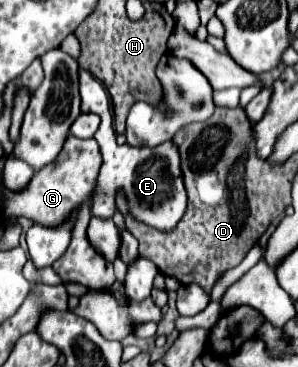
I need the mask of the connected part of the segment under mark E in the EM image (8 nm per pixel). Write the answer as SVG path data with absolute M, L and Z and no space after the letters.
M80 69L80 95L82 95L82 111L100 115L102 123L94 135L102 153L102 167L96 179L96 195L92 195L92 213L102 219L112 219L116 213L114 195L118 189L126 191L130 213L160 231L170 231L182 219L186 211L186 189L180 173L180 157L176 145L170 141L158 147L130 147L116 143L116 131L112 127L112 113L108 103L108 93L88 71Z

